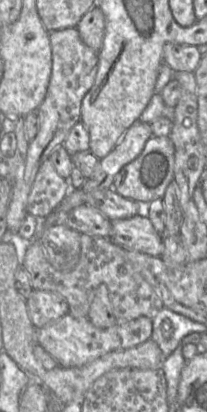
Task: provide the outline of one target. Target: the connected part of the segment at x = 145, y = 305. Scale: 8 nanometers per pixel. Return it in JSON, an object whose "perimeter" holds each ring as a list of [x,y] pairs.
{"perimeter":[[[81,234],[80,258],[75,268],[70,272],[60,272],[53,268],[46,259],[40,241],[38,239],[33,239],[30,241],[25,252],[22,267],[28,272],[33,289],[52,291],[62,295],[67,300],[69,313],[76,318],[88,318],[95,290],[100,284],[105,284],[109,290],[110,300],[117,323],[127,322],[141,316],[153,319],[164,308],[162,299],[153,286],[135,269],[127,256],[127,251],[107,237]]]}

